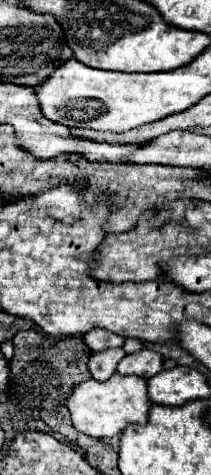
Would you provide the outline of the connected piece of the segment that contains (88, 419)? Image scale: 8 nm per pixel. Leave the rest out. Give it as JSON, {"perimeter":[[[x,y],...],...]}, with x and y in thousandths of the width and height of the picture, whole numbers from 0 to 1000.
{"perimeter":[[[536,787],[498,804],[441,796],[384,804],[318,842],[318,859],[336,867],[355,901],[412,918],[479,926],[583,909],[602,893],[687,893],[706,880],[716,851],[725,846],[697,829],[697,800],[659,792],[573,792],[573,787]]]}

